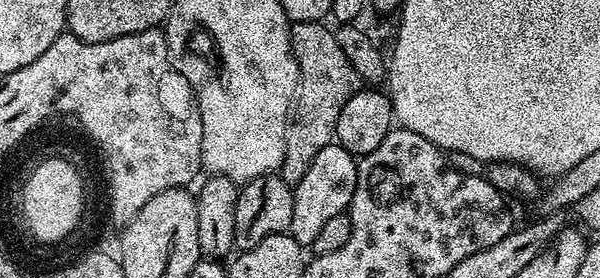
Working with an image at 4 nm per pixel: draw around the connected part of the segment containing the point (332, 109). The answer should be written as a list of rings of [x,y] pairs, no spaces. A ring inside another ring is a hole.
[[[293,22],[290,29],[292,55],[296,57],[300,73],[300,89],[294,99],[294,117],[286,136],[284,163],[280,165],[278,173],[285,182],[295,184],[306,176],[310,160],[314,160],[322,148],[333,145],[338,112],[342,112],[342,104],[346,104],[346,100],[361,89],[362,83],[354,68],[350,68],[342,48],[338,48],[335,33],[316,34],[318,26],[314,22]]]

